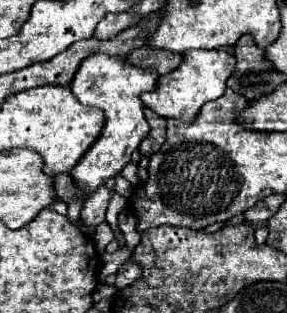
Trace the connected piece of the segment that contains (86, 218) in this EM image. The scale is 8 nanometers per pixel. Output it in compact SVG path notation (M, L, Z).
M101 186L95 194L91 194L91 198L85 200L85 204L81 208L81 224L85 228L95 228L97 224L101 224L105 220L105 210L107 210L109 198L111 198L111 190L107 186Z

